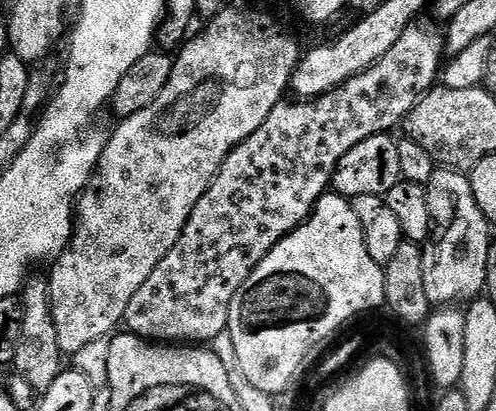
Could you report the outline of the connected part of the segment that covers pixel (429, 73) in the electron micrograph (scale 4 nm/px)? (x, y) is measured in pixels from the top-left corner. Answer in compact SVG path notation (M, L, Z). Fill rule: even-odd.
M424 21L411 22L406 28L406 32L402 32L402 36L398 36L398 44L394 44L394 48L390 48L390 52L386 52L386 56L382 56L382 60L378 60L364 72L358 72L358 76L346 80L336 90L331 90L311 100L293 101L293 106L290 104L291 101L281 102L274 108L274 112L270 112L270 116L266 116L266 124L262 124L262 128L258 128L258 132L254 132L254 136L250 136L228 153L226 160L220 165L220 171L213 176L210 188L206 188L202 200L198 200L198 204L194 204L194 208L182 228L182 236L178 236L178 244L174 244L174 248L170 248L170 252L166 252L166 256L162 256L162 264L158 264L158 268L154 268L154 272L150 272L150 280L146 280L146 284L142 284L142 288L138 288L138 292L134 292L134 300L130 300L130 304L126 304L123 325L126 327L127 333L136 334L139 338L146 338L157 344L208 344L213 338L217 338L227 331L230 304L234 300L238 288L242 288L242 284L246 284L250 272L254 272L254 268L258 268L258 264L262 264L266 255L287 234L294 232L310 217L312 210L316 207L316 201L329 193L332 177L342 156L346 156L346 152L350 152L350 148L362 144L362 140L370 140L370 136L395 131L395 126L399 127L404 123L410 116L410 112L414 112L416 105L423 100L425 94L437 85L446 65L445 31L435 21L432 21L433 23Z

